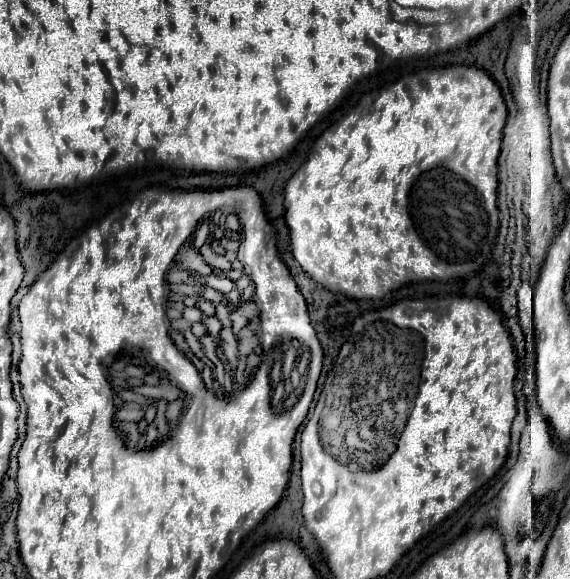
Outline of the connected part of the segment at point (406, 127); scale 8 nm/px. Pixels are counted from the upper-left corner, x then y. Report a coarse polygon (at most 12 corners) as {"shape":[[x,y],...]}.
{"shape":[[452,65],[374,91],[284,187],[322,287],[480,269],[506,105]]}

